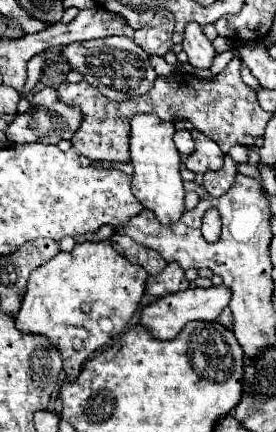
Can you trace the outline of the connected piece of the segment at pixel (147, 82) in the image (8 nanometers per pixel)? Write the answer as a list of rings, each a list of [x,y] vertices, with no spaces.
[[[103,37],[103,39],[93,39],[93,41],[83,41],[83,43],[73,43],[63,49],[63,57],[71,65],[71,69],[79,71],[87,83],[95,85],[109,97],[111,101],[123,101],[127,97],[141,95],[149,91],[153,85],[157,73],[149,63],[149,55],[133,43],[133,39],[127,37]]]

